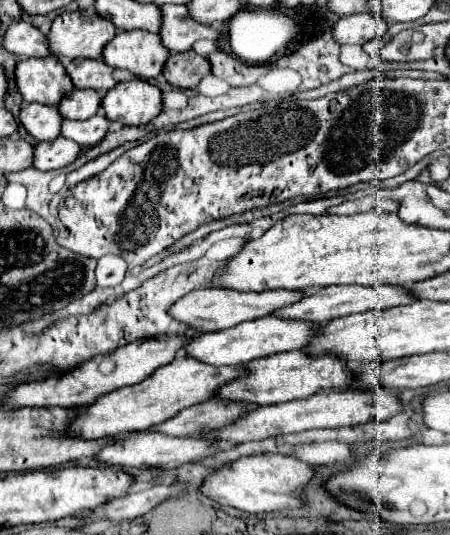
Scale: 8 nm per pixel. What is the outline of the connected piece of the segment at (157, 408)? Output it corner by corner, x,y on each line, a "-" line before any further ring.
178,355
172,363
156,369
148,379
136,385
120,387
112,393
106,393
94,405
80,407
80,415
78,419
72,421
68,433
82,435
84,439
102,439
102,437
126,435
132,431
144,431
152,425
172,419
176,413
180,413
186,407
208,401
224,385
228,385
230,381
238,377
244,377
244,373
246,369
242,365
240,367
212,367
190,355

